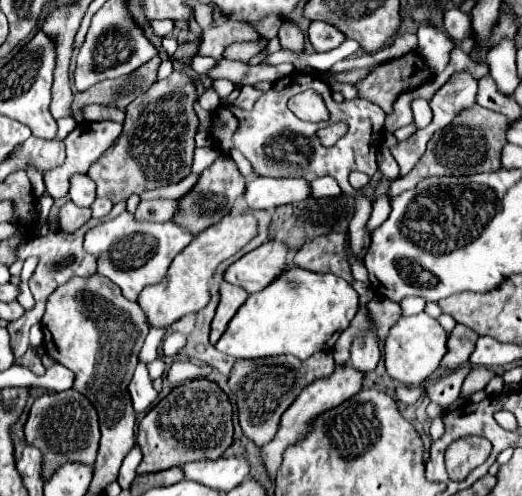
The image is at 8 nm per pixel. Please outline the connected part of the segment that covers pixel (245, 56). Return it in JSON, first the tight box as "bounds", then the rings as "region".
{"bounds":[224,39,268,63],"region":[[[262,39],[260,43],[232,43],[224,49],[224,57],[248,63],[252,57],[256,57],[266,47],[266,43],[268,39]]]}

